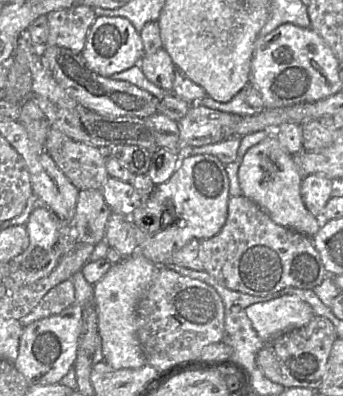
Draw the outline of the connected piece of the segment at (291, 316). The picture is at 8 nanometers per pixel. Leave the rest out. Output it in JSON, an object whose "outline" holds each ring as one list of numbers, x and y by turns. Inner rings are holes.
{"outline":[[295,295,252,304,246,314,263,342,302,327,315,316,311,306]]}

